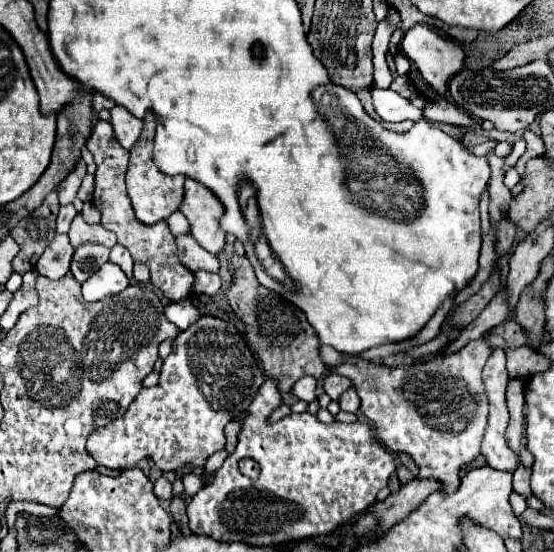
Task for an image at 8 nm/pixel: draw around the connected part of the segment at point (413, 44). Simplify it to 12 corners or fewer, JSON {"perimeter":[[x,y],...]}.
{"perimeter":[[429,25],[411,27],[403,53],[445,93],[463,67],[463,45]]}

